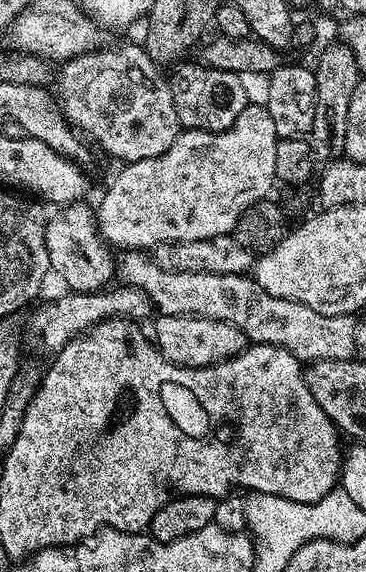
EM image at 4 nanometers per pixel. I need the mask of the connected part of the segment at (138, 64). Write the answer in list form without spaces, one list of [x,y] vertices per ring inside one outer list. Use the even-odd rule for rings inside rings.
[[[143,44],[108,48],[101,47],[92,53],[78,55],[63,62],[57,68],[60,70],[55,70],[54,96],[60,112],[81,138],[87,139],[93,146],[96,144],[102,152],[117,157],[120,163],[162,155],[179,139],[182,132],[178,111],[174,111],[174,95],[169,78],[160,74],[163,73],[161,66],[149,60]]]

